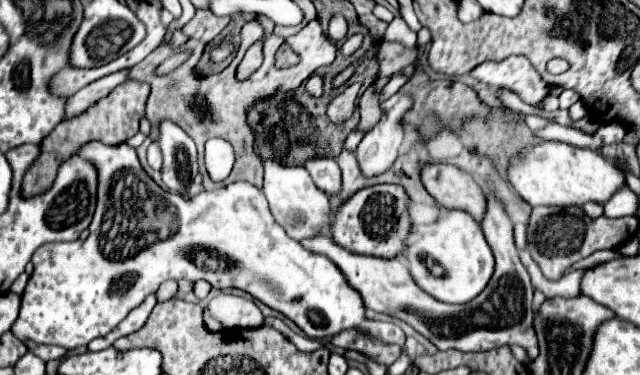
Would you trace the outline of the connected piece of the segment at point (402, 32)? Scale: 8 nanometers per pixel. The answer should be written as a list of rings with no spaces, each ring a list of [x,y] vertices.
[[[394,17],[394,21],[388,25],[384,39],[396,41],[396,43],[402,43],[402,45],[408,45],[408,47],[416,47],[416,33],[410,31],[408,25],[400,17]]]

